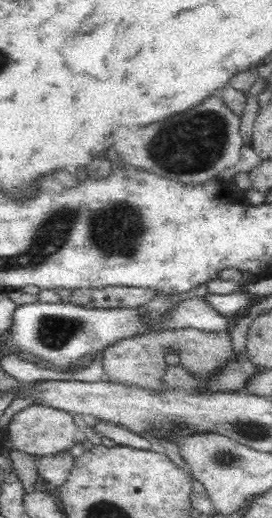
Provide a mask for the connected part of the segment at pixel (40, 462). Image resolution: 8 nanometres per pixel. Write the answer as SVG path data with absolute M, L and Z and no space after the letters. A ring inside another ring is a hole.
M63 450L52 456L30 456L33 459L40 480L45 480L48 487L60 487L68 480L75 465L71 451Z

